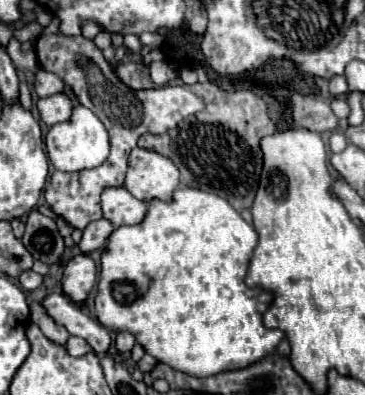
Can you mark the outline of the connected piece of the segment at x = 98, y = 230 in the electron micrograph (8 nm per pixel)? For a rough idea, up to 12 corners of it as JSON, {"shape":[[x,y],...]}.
{"shape":[[106,218],[90,222],[78,244],[82,252],[104,248],[112,226]]}

